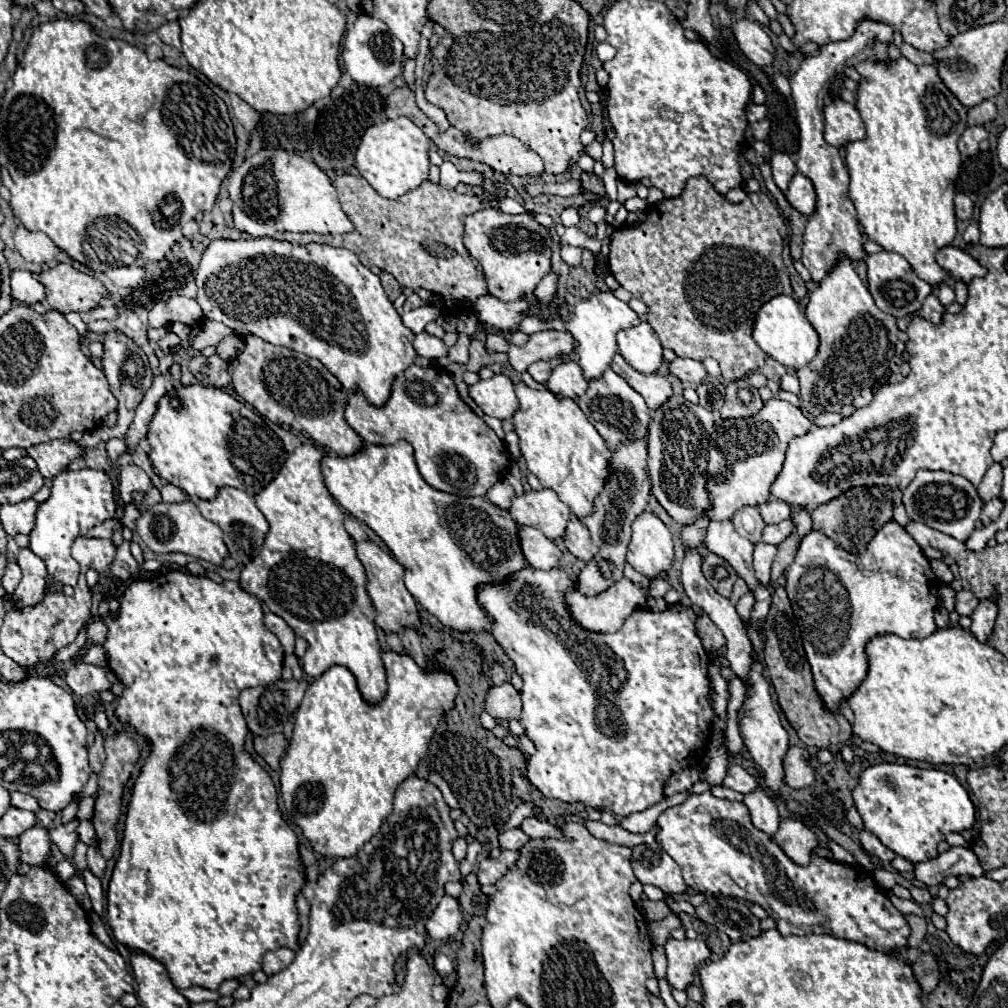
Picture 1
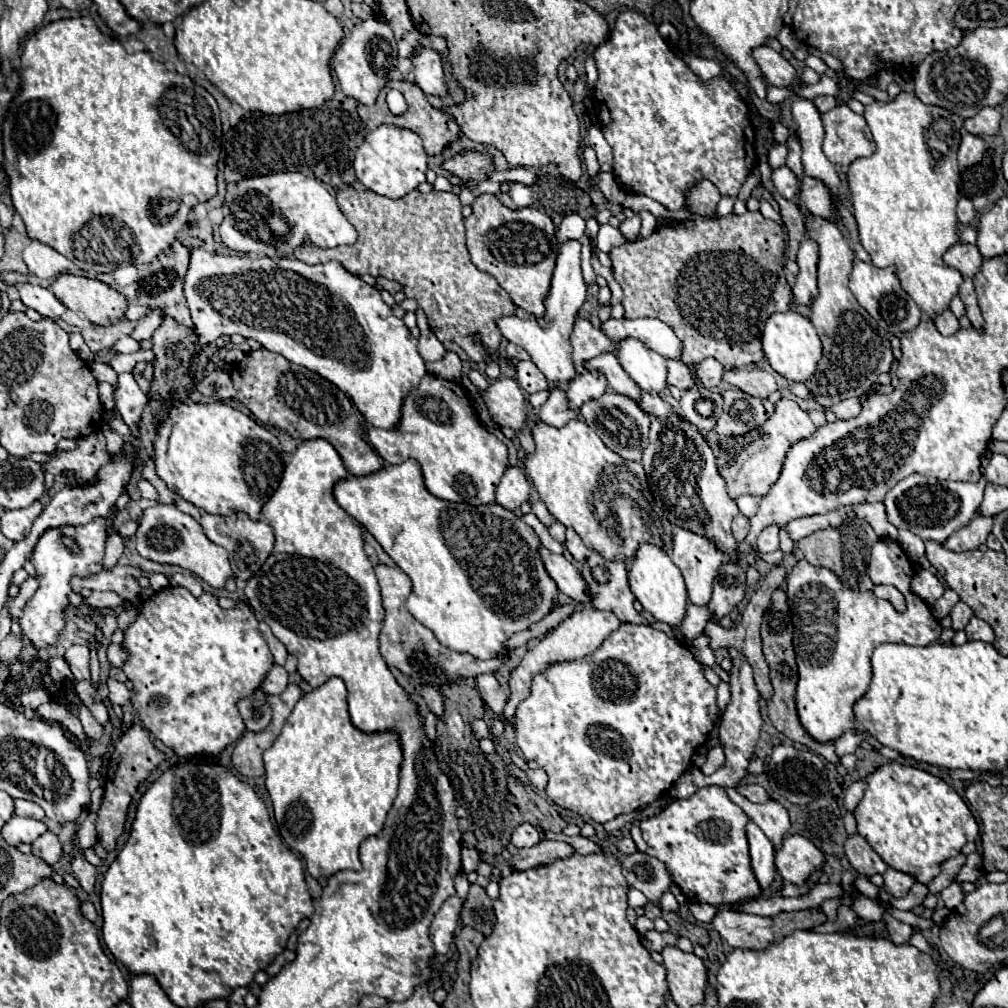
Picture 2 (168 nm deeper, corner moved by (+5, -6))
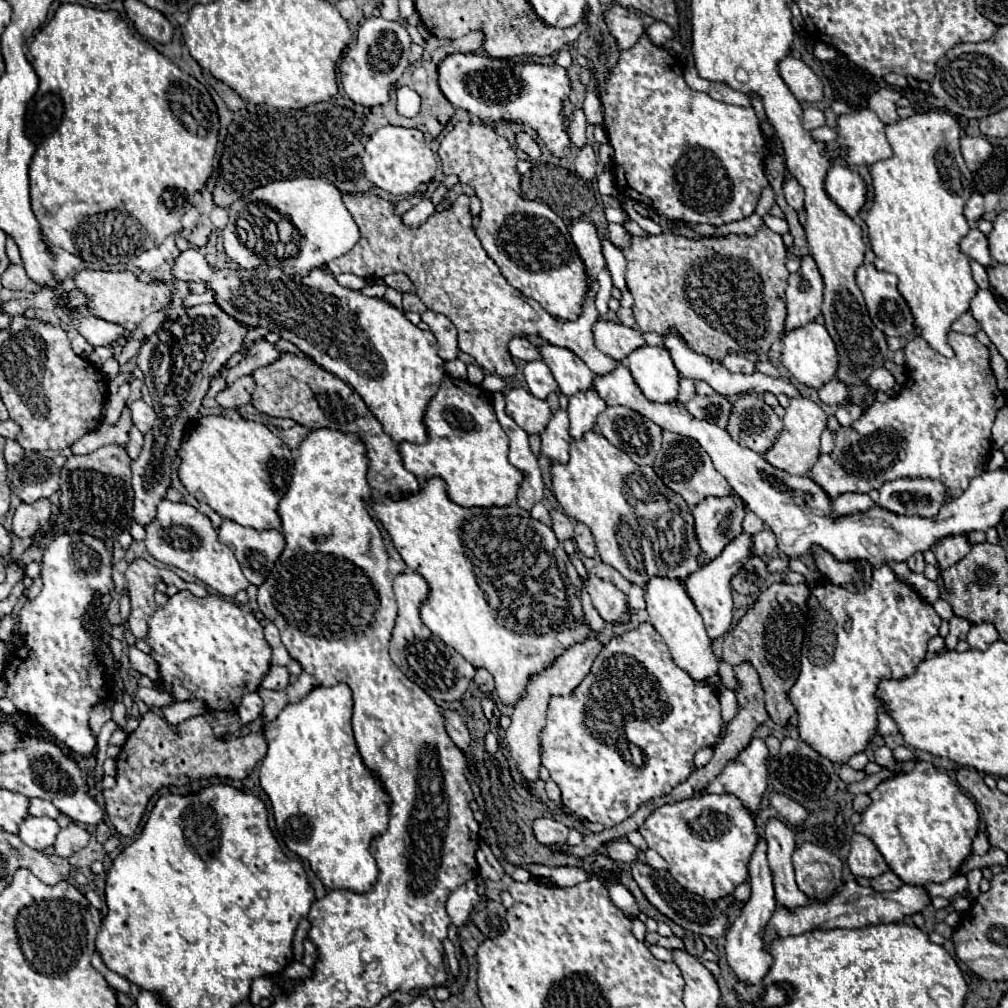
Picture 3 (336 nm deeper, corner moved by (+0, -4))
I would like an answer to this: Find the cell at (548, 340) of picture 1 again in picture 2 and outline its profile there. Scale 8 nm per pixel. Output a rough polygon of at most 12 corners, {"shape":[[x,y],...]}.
{"shape":[[578,318],[570,334],[572,362],[584,362],[616,350],[596,326]]}

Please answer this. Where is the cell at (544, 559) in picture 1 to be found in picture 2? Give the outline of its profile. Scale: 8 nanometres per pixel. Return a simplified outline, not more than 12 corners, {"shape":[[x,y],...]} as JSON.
{"shape":[[538,554],[546,572],[574,602],[590,602],[586,582],[562,554]]}

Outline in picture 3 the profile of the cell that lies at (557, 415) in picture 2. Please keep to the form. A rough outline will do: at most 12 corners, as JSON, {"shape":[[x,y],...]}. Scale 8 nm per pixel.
{"shape":[[557,410],[541,434],[541,454],[569,460],[569,418]]}

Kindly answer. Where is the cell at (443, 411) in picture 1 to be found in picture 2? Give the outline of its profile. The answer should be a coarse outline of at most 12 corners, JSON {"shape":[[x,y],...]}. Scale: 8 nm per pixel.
{"shape":[[426,374],[392,430],[386,464],[416,458],[428,492],[492,504],[506,446],[456,382]]}

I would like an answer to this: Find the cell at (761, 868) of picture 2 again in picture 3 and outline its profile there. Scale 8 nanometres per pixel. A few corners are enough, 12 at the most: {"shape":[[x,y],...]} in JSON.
{"shape":[[759,840],[751,898],[727,932],[727,962],[743,984],[761,984],[773,956],[763,940],[775,912],[773,876]]}

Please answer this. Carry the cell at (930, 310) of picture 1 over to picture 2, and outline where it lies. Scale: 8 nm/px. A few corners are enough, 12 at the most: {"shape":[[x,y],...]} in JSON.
{"shape":[[950,310],[932,318],[942,336],[960,328],[958,318]]}

